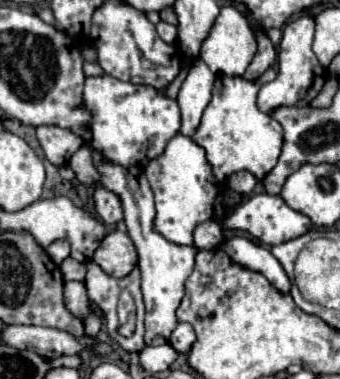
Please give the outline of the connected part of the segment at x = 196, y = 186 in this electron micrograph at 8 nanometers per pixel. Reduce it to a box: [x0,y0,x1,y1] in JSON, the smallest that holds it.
[144,134,220,244]

